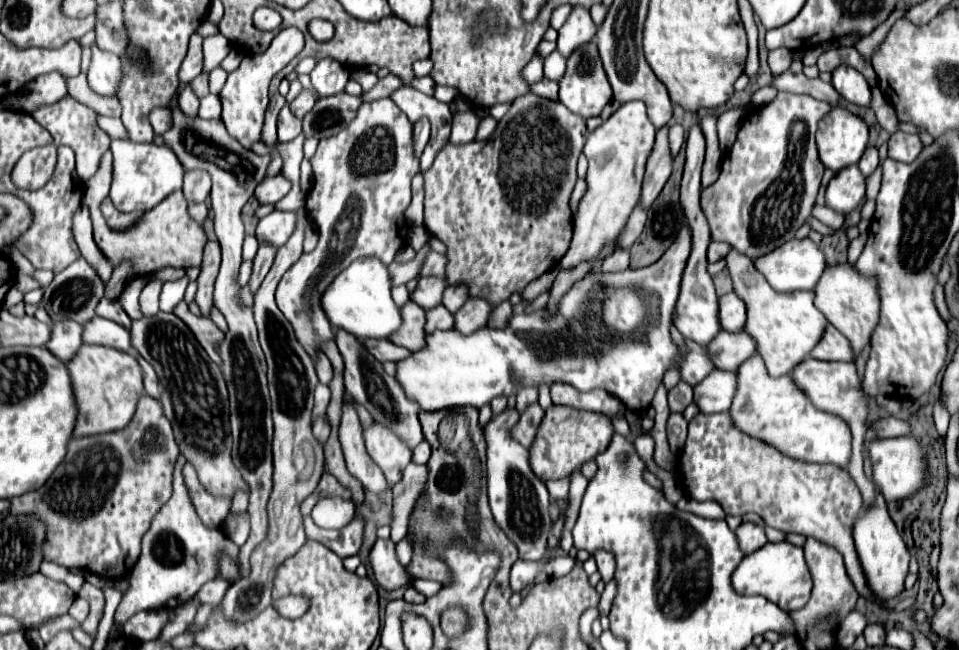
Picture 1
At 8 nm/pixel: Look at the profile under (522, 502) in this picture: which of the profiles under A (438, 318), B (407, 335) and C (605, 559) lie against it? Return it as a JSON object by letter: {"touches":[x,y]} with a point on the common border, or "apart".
{"A":"apart","B":"apart","C":"apart"}

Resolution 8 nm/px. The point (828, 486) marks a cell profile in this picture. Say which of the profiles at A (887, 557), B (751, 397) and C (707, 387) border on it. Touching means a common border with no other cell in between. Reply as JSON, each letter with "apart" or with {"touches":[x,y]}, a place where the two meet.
{"A":{"touches":[859,559]},"B":{"touches":[778,450]},"C":{"touches":[713,413]}}

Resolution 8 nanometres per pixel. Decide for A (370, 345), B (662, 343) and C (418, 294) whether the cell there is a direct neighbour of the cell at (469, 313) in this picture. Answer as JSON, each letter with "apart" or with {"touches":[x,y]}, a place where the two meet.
{"A":"apart","B":{"touches":[467,334]},"C":"apart"}

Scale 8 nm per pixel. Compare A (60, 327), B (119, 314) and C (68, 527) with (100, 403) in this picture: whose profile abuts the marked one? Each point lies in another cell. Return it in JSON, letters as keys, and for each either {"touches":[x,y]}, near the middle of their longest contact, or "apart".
{"A":{"touches":[74,354]},"B":"apart","C":{"touches":[113,430]}}

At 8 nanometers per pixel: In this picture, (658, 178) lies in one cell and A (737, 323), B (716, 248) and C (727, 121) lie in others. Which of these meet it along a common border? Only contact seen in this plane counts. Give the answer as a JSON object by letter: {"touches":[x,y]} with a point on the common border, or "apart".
{"A":"apart","B":"apart","C":"apart"}

